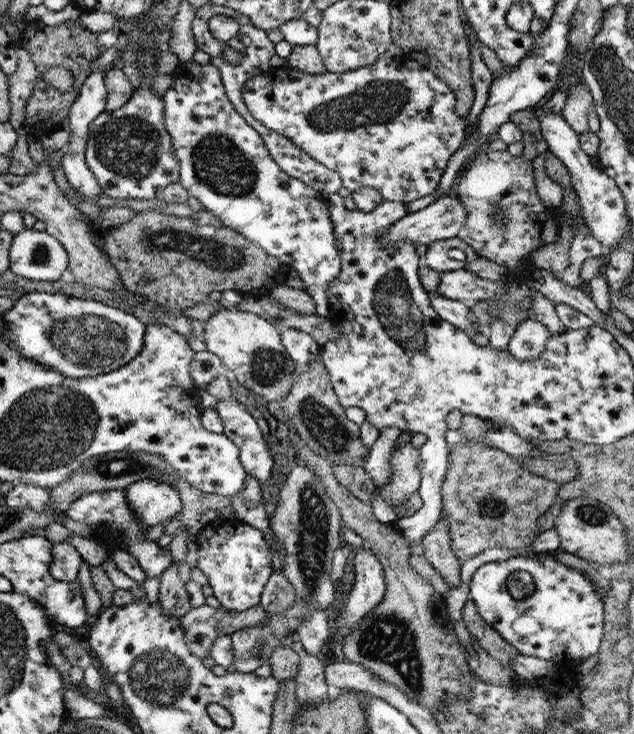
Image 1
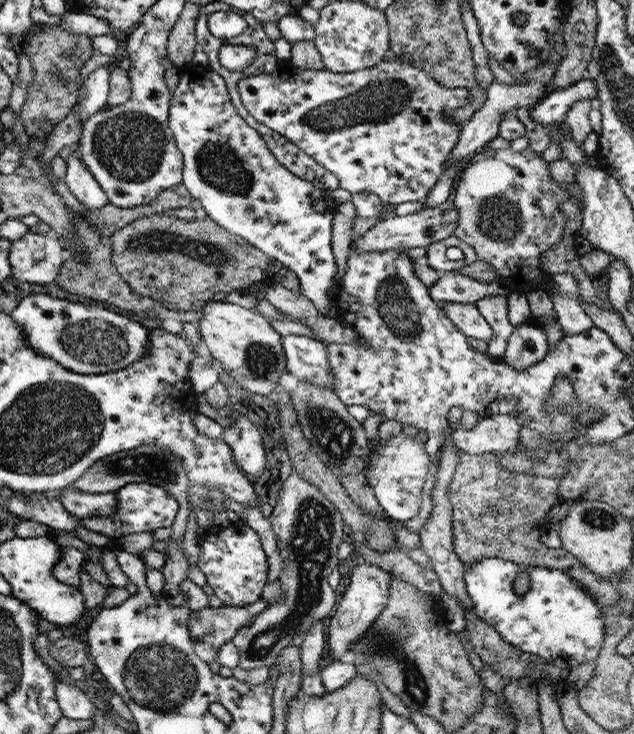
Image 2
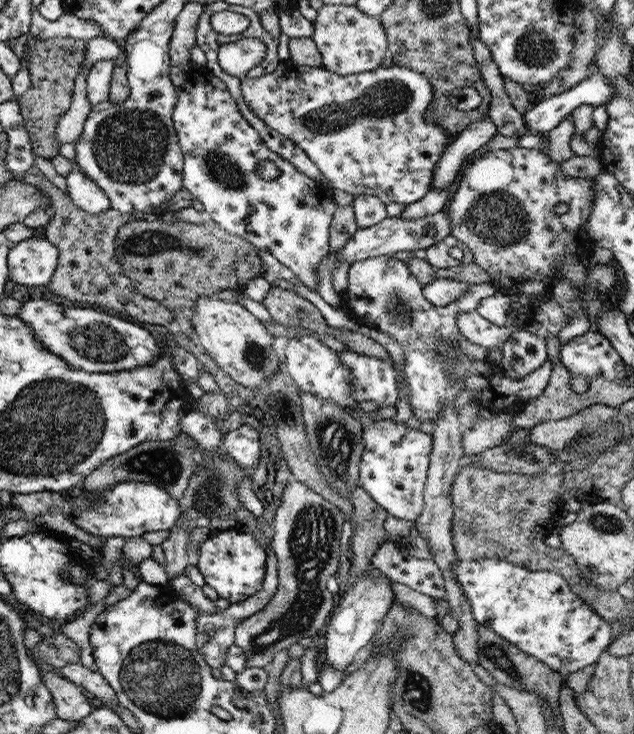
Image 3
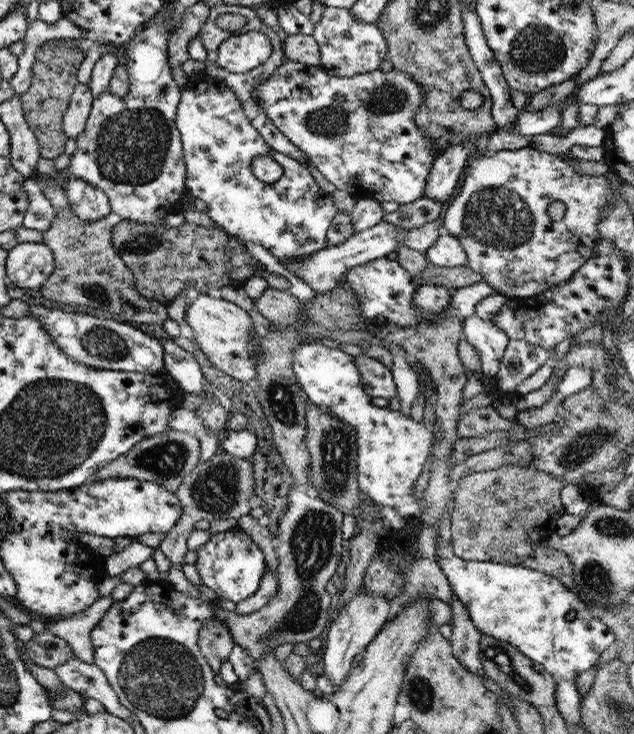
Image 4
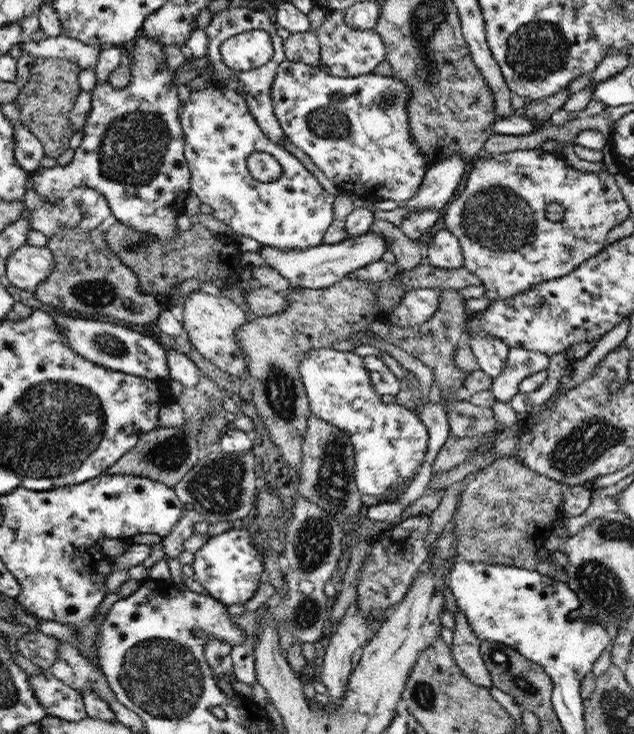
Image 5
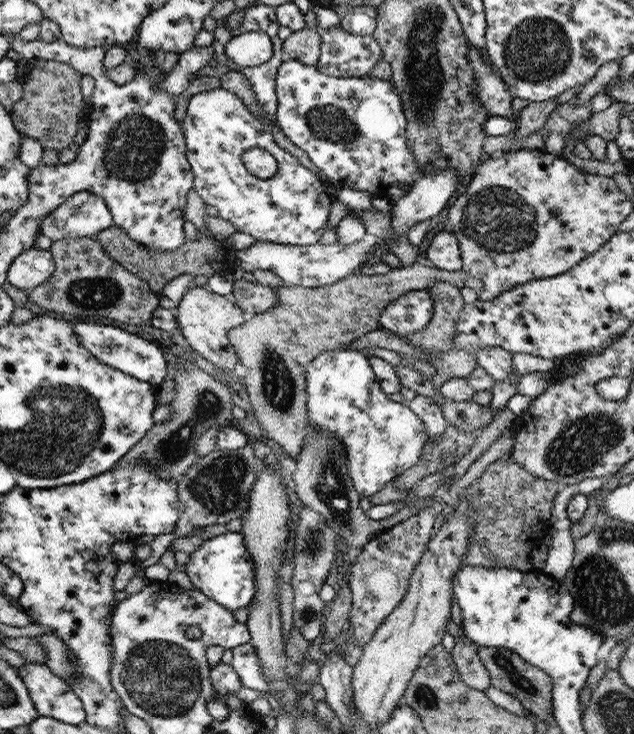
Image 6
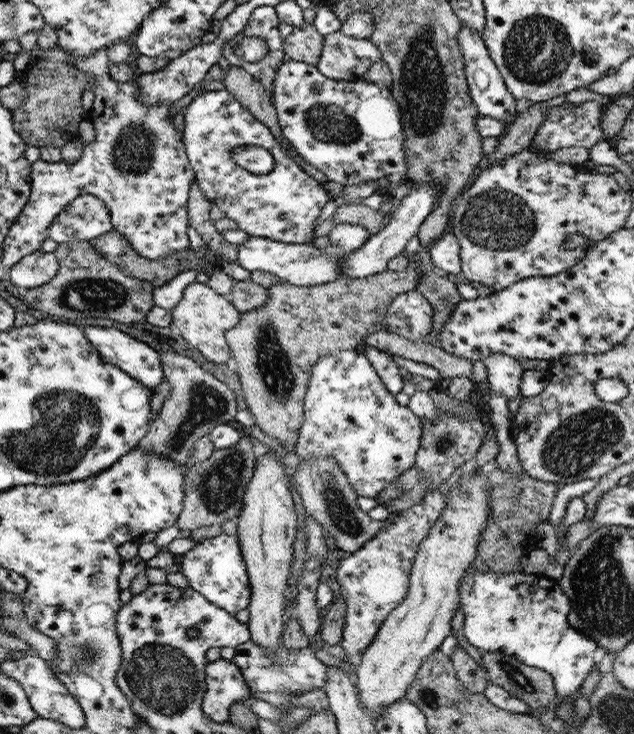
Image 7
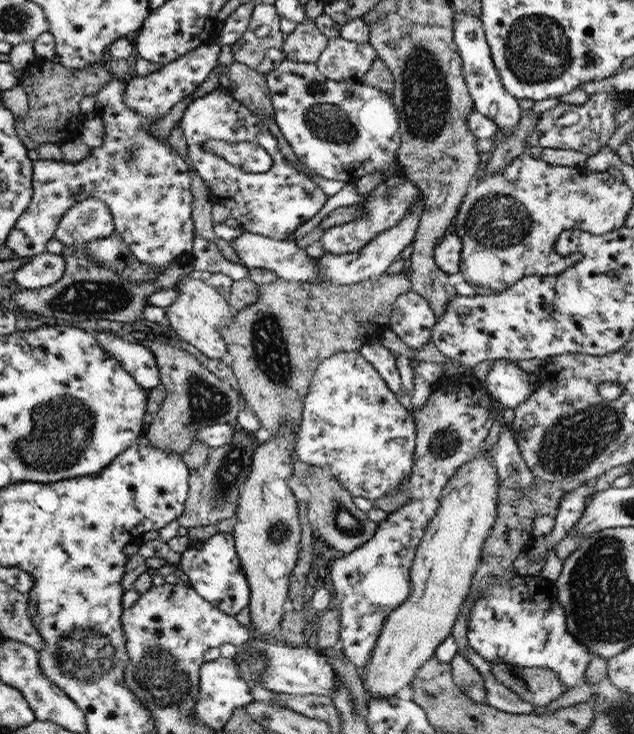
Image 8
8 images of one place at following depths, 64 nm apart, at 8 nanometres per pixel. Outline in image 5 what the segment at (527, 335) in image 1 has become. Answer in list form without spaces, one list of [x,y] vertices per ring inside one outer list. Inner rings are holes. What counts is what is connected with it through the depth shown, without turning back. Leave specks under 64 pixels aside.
[[[513,346],[509,348],[506,368],[500,376],[493,378],[490,391],[496,401],[508,402],[519,393],[522,380],[531,374],[548,370],[548,366],[550,366],[548,355]]]

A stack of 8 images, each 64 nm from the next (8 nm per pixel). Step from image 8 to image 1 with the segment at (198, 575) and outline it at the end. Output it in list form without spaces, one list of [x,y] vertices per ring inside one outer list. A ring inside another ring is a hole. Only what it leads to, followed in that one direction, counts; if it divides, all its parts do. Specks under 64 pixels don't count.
[[[219,519],[204,528],[196,538],[196,544],[199,546],[197,567],[208,577],[208,583],[214,590],[212,594],[222,605],[222,610],[240,614],[240,612],[248,611],[250,608],[261,604],[264,588],[273,573],[272,553],[267,547],[262,531],[237,519]]]

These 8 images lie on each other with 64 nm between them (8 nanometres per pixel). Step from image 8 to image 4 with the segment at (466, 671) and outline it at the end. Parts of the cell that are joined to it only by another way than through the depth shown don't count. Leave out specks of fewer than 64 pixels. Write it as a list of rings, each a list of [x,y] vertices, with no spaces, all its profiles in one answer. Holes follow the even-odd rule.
[[[452,592],[452,603],[450,603],[454,628],[452,632],[451,648],[454,657],[464,665],[470,673],[485,676],[482,662],[479,658],[479,644],[481,632],[474,627],[470,619],[468,609],[462,605],[462,601]]]

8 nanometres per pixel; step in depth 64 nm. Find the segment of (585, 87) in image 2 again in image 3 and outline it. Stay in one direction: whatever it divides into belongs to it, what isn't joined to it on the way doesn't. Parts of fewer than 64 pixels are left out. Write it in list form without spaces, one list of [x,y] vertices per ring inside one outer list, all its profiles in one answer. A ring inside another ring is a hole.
[[[593,73],[566,92],[544,98],[526,111],[523,122],[529,133],[546,133],[564,121],[577,107],[584,104],[606,105],[617,90],[602,73]]]

